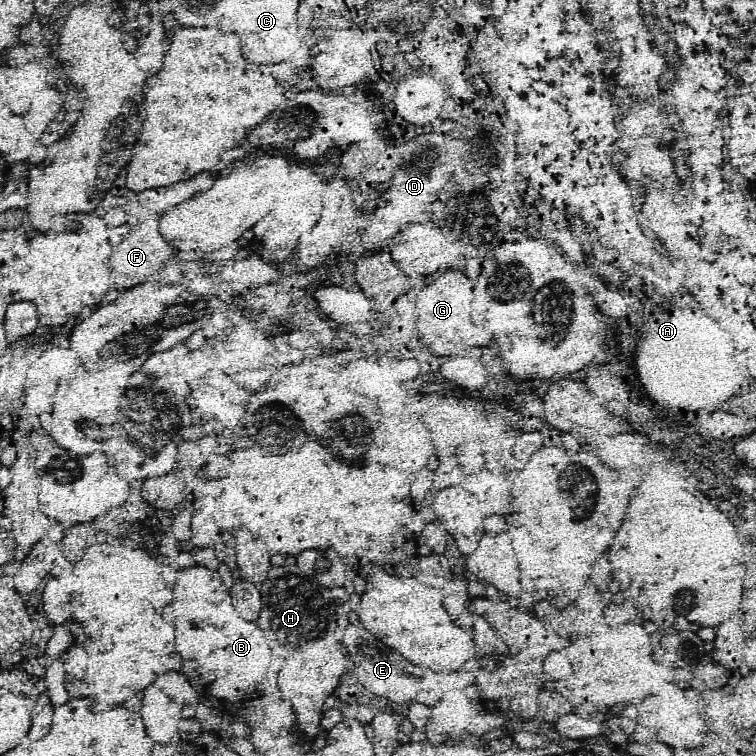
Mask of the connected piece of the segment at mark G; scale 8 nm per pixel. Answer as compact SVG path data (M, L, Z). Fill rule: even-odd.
M446 270L442 272L432 284L428 284L418 300L418 334L426 348L430 348L438 356L458 354L468 346L480 346L486 342L486 332L472 320L470 306L472 306L472 292L474 282L460 270Z

